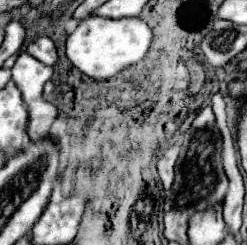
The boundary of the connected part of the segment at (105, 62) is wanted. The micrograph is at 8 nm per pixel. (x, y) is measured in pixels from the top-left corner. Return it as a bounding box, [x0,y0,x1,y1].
[66,17,152,79]

